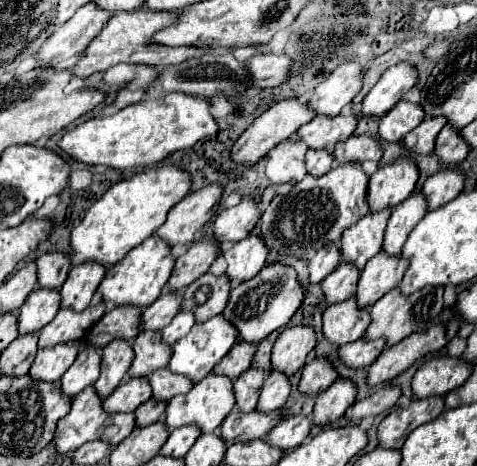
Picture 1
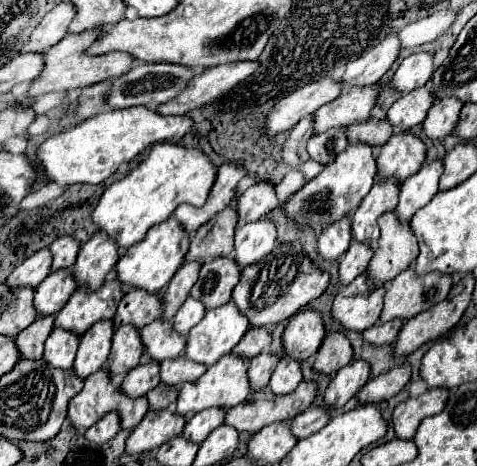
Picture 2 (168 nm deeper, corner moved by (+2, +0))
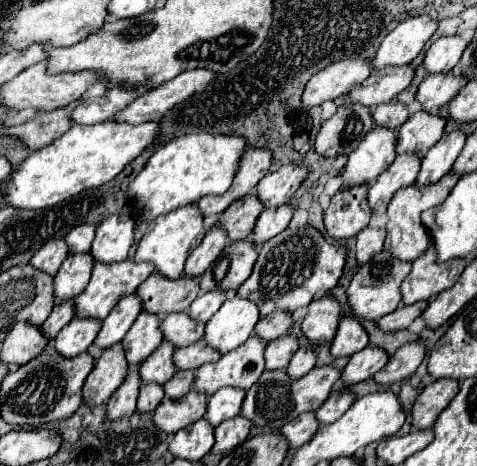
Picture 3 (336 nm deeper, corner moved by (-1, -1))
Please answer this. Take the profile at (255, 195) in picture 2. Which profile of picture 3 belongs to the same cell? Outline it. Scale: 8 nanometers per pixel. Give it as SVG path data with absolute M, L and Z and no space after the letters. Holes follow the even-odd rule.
M302 164L282 166L280 170L270 172L260 180L260 184L256 186L256 194L266 208L282 206L304 184L304 180L308 178L308 172L310 170Z

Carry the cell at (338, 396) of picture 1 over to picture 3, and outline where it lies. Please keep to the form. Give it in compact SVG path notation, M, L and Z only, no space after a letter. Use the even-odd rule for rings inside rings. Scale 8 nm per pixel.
M366 346L358 354L350 356L346 368L342 370L342 380L346 386L358 384L358 382L374 376L374 372L382 370L386 366L386 362L388 362L388 352L384 348Z

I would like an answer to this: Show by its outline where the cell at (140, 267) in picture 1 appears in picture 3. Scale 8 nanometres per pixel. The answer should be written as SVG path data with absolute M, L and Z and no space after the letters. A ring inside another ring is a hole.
M188 204L188 208L176 208L176 212L168 212L168 216L160 216L160 220L152 220L148 224L146 234L142 236L136 256L136 262L154 262L156 270L166 278L180 278L184 272L186 258L194 250L196 242L204 238L204 216L198 210L198 204Z

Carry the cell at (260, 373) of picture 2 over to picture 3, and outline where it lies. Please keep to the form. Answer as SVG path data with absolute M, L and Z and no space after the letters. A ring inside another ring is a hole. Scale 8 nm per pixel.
M284 334L278 340L268 342L264 358L266 358L266 370L284 370L290 364L290 358L298 350L298 338L294 334Z

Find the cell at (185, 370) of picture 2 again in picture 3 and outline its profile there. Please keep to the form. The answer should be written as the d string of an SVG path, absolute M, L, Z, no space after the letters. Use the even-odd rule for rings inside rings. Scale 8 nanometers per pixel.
M198 340L196 344L190 344L188 348L178 348L174 352L174 364L178 370L198 370L206 362L220 360L220 352L212 352L204 340Z

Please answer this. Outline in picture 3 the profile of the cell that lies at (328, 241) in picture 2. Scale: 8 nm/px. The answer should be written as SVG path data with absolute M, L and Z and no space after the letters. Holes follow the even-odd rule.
M360 184L356 188L344 188L344 190L338 190L338 194L332 196L330 200L330 206L328 210L324 210L324 224L326 224L326 230L332 238L348 238L348 236L356 236L370 220L372 216L372 208L368 206L368 188L370 184Z

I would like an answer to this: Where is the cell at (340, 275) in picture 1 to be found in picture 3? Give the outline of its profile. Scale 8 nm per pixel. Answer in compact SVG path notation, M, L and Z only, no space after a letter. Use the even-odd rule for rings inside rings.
M364 228L358 234L358 244L356 244L358 264L364 264L372 256L376 256L384 246L384 238L386 238L386 230L384 228Z

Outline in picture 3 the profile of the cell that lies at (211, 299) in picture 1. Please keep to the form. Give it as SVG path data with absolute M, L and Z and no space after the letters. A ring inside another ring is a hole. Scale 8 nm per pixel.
M236 240L226 244L224 252L212 262L212 266L200 278L202 292L214 288L236 292L236 288L244 280L248 280L256 258L258 250L256 244L250 244L250 240Z

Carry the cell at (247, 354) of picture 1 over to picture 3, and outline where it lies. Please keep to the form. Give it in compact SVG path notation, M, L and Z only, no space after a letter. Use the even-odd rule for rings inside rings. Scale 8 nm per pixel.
M272 312L272 316L268 316L268 318L264 316L256 324L254 334L260 336L262 340L270 342L270 340L276 340L276 338L284 336L290 330L292 324L294 324L294 320L292 320L292 314L290 312Z

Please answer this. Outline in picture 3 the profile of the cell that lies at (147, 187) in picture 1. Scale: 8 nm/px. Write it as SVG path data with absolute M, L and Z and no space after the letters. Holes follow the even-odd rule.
M186 134L176 140L170 140L166 146L156 150L144 170L130 182L128 196L136 200L136 212L142 212L142 220L150 222L152 218L172 212L180 206L194 204L208 194L224 194L246 152L244 136L230 134Z

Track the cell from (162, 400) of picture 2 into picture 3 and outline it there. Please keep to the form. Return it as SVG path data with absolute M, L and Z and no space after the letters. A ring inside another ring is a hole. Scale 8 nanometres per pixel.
M176 372L176 374L174 374L174 376L164 384L166 398L178 400L178 398L182 398L184 394L188 394L194 378L196 378L194 372Z

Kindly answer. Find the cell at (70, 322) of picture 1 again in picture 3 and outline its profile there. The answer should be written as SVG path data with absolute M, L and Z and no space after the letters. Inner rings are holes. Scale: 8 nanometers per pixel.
M126 258L122 262L116 262L116 264L100 264L96 262L94 264L94 272L92 272L92 278L86 286L86 290L76 298L76 316L80 318L98 318L98 320L104 320L110 310L118 304L118 300L130 292L136 292L136 288L154 272L152 264L134 264L132 258Z

